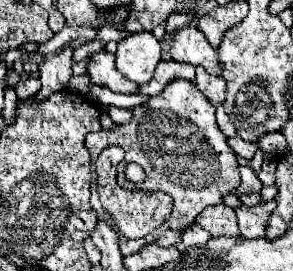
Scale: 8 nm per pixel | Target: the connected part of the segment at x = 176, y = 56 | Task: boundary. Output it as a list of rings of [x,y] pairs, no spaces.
[[[178,30],[172,36],[168,52],[176,62],[204,66],[212,76],[222,74],[222,66],[218,64],[218,50],[206,42],[206,36],[200,30]]]

